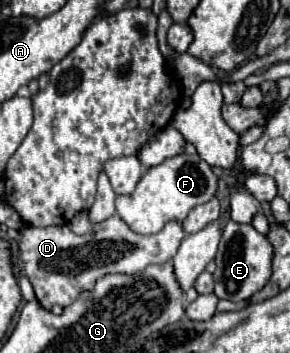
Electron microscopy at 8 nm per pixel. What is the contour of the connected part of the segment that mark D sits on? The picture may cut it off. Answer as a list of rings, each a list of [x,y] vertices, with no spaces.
[[[112,216],[84,236],[76,236],[66,224],[48,228],[26,228],[22,230],[20,252],[22,252],[22,272],[30,278],[36,298],[44,308],[54,304],[68,306],[80,294],[80,290],[90,290],[94,282],[110,272],[136,274],[148,264],[162,264],[176,256],[178,246],[184,238],[182,222],[170,220],[158,234],[144,236],[134,232],[120,216]]]

